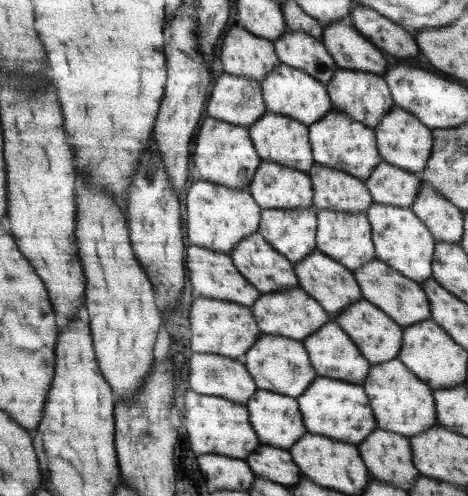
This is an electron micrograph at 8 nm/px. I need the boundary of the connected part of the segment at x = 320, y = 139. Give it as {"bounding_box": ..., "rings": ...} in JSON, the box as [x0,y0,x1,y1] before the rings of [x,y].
{"bounding_box":[307,110,380,182],"rings":[[[332,110],[315,123],[309,124],[307,129],[312,160],[321,167],[345,172],[347,175],[352,175],[363,182],[371,175],[374,167],[380,162],[372,128],[353,121],[349,116],[341,112]]]}

